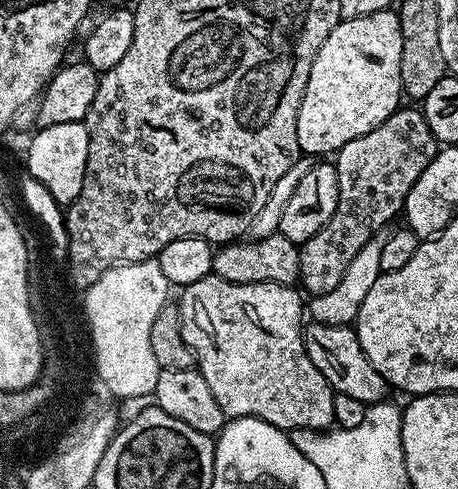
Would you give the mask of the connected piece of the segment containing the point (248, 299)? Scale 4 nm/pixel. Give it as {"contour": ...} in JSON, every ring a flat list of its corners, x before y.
{"contour":[[212,274,201,278,201,282,186,285,182,292,183,297,177,300,181,334,185,334,185,342,195,355,197,371,209,382,209,390,213,390,213,398,217,398,224,417,252,416,284,430,308,428,314,432,335,424,335,392,313,366,303,345,305,300,298,287,274,282,238,284]]}

